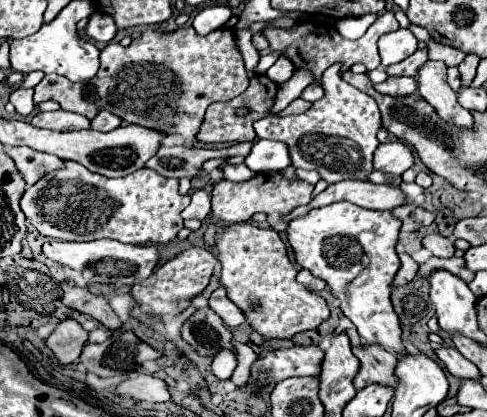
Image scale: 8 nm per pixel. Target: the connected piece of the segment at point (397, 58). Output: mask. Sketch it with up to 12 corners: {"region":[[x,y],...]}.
{"region":[[410,29],[378,41],[382,65],[400,63],[418,49]]}

